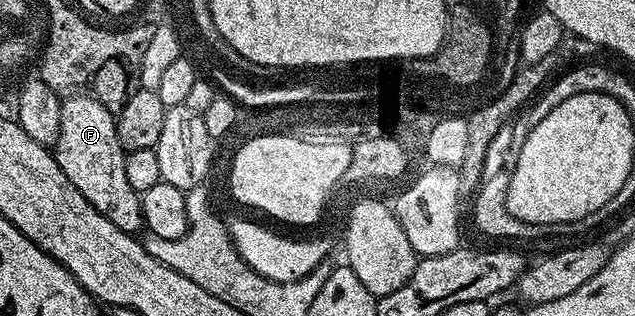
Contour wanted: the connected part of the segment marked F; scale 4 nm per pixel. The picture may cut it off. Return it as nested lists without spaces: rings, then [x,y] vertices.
[[[68,96],[61,104],[59,138],[53,152],[69,183],[73,183],[73,187],[77,187],[77,191],[81,191],[81,195],[85,195],[85,199],[89,199],[109,223],[135,235],[145,225],[143,207],[140,194],[129,183],[129,175],[125,175],[125,150],[119,142],[115,119],[116,114],[110,113],[95,97]]]

